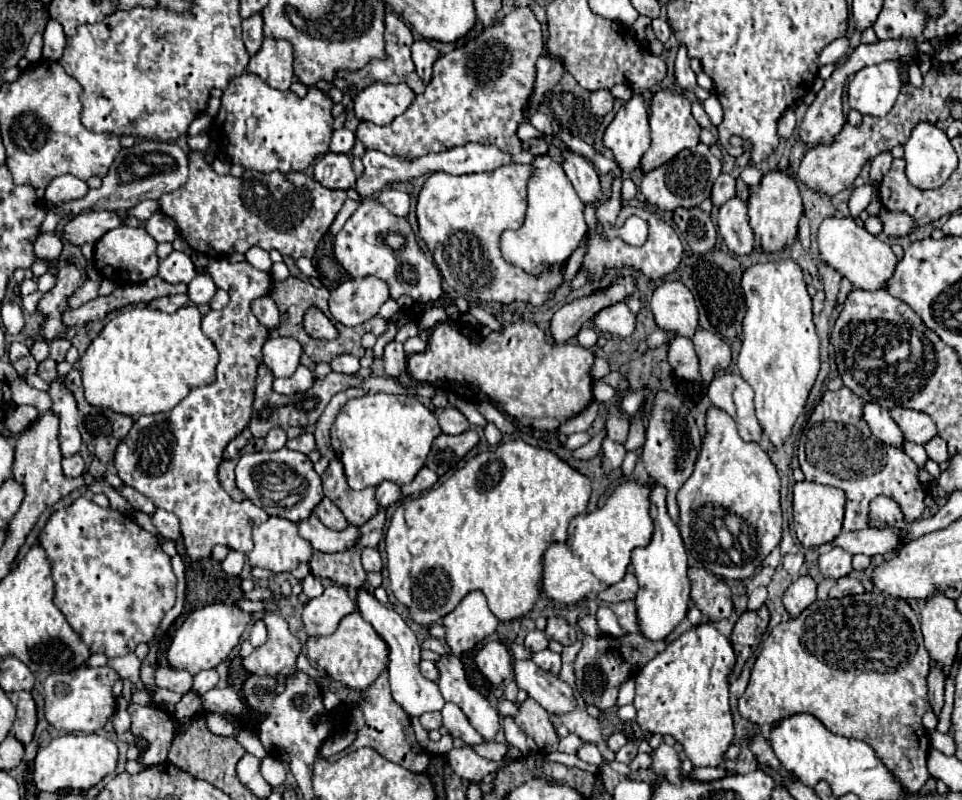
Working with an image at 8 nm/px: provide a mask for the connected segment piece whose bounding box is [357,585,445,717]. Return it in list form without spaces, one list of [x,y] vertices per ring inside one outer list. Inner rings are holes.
[[[365,585],[361,589],[357,589],[357,607],[359,607],[359,613],[363,615],[363,619],[369,621],[375,627],[375,631],[383,637],[383,641],[389,645],[389,667],[387,669],[389,669],[389,683],[391,683],[393,699],[407,711],[407,715],[413,715],[413,717],[419,717],[427,711],[441,711],[445,701],[439,695],[437,683],[423,679],[423,675],[419,675],[421,649],[419,649],[417,637],[411,631],[411,627],[401,619],[399,613],[385,607],[383,603],[379,603]]]

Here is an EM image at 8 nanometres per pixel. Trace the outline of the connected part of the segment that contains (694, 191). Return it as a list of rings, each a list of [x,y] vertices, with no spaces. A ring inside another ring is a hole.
[[[699,143],[693,149],[683,149],[677,157],[673,157],[665,165],[645,173],[641,181],[641,193],[651,205],[657,205],[663,211],[673,211],[677,207],[685,209],[697,207],[703,199],[711,195],[711,187],[719,177],[719,173],[721,173],[721,161],[715,155],[711,155],[707,145]]]

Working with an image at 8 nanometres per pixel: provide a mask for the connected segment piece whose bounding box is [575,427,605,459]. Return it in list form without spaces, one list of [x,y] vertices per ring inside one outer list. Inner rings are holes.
[[[603,427],[587,445],[579,447],[579,449],[575,451],[575,457],[579,457],[579,459],[591,459],[591,457],[595,457],[595,455],[601,451],[603,439],[605,439],[605,427]]]

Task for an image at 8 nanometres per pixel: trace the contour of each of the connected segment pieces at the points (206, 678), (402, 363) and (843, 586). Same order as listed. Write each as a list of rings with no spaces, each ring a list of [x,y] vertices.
[[[207,669],[207,671],[199,671],[195,677],[193,677],[193,687],[191,691],[197,693],[197,695],[205,695],[207,691],[211,691],[219,681],[219,675],[215,669]]]
[[[389,341],[385,345],[385,353],[383,353],[383,361],[385,361],[385,373],[389,377],[399,377],[407,371],[407,359],[405,359],[405,351],[403,345],[397,341]]]
[[[845,576],[837,580],[832,586],[829,597],[840,599],[847,595],[857,595],[859,593],[859,581],[853,577]]]

